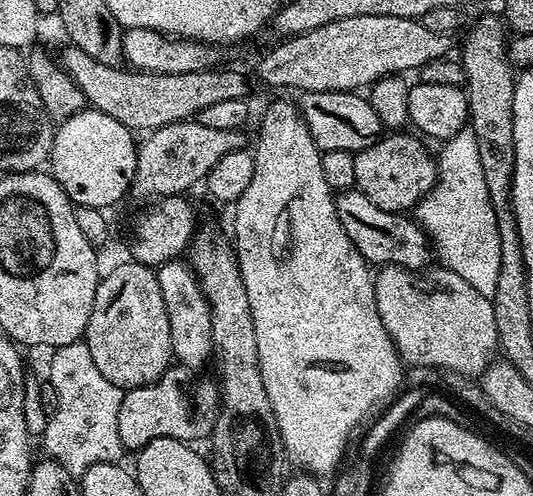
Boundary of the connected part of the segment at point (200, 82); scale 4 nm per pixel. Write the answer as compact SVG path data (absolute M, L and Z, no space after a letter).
M71 43L65 44L60 57L58 53L58 61L70 79L82 87L84 100L91 108L110 115L110 119L118 119L118 123L133 131L151 131L186 121L195 118L206 107L214 107L214 103L239 101L249 96L248 81L236 69L209 67L186 75L142 73L128 67L114 68L98 63Z

